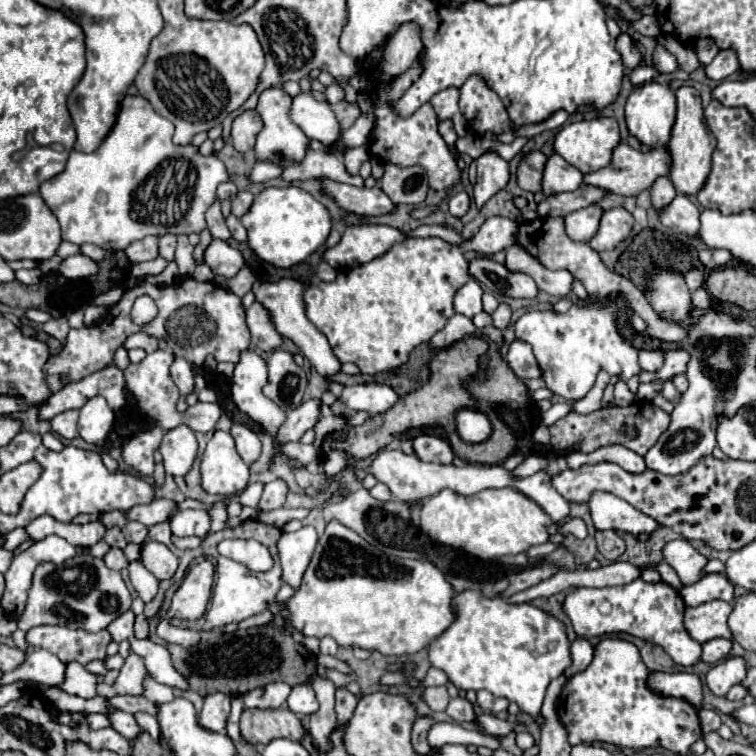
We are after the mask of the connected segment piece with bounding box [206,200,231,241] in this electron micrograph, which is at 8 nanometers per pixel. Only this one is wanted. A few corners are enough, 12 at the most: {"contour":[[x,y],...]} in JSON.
{"contour":[[220,202],[206,212],[206,222],[212,238],[228,240],[231,233],[226,228],[220,212]]}

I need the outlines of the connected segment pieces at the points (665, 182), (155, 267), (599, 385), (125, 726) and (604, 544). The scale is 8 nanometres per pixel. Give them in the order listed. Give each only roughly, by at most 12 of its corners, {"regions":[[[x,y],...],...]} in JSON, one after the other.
{"regions":[[[668,176],[654,182],[654,210],[662,210],[674,200],[676,190]],[[162,256],[134,264],[134,278],[158,276],[166,266]],[[600,370],[594,388],[582,400],[572,402],[578,414],[600,408],[610,374]],[[118,708],[108,710],[108,720],[116,732],[134,740],[138,722]],[[596,530],[596,544],[604,558],[624,554],[624,540],[614,530]]]}

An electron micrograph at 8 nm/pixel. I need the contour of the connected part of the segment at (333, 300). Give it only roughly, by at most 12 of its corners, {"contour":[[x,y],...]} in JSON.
{"contour":[[488,218],[462,244],[406,238],[310,284],[340,362],[394,370],[454,316],[464,252],[506,250]]}

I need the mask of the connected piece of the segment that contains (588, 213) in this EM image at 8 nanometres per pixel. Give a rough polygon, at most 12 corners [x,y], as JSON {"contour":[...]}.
{"contour":[[590,204],[564,218],[572,240],[588,242],[604,210]]}

